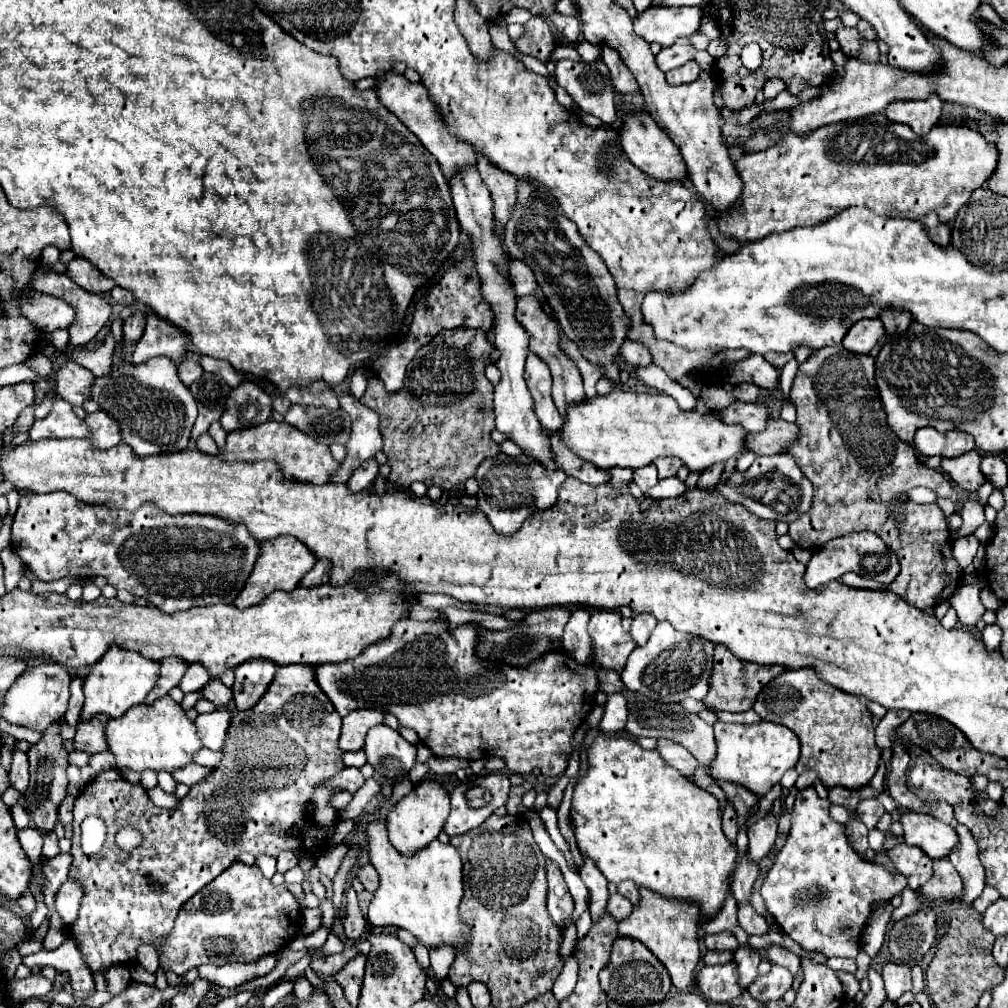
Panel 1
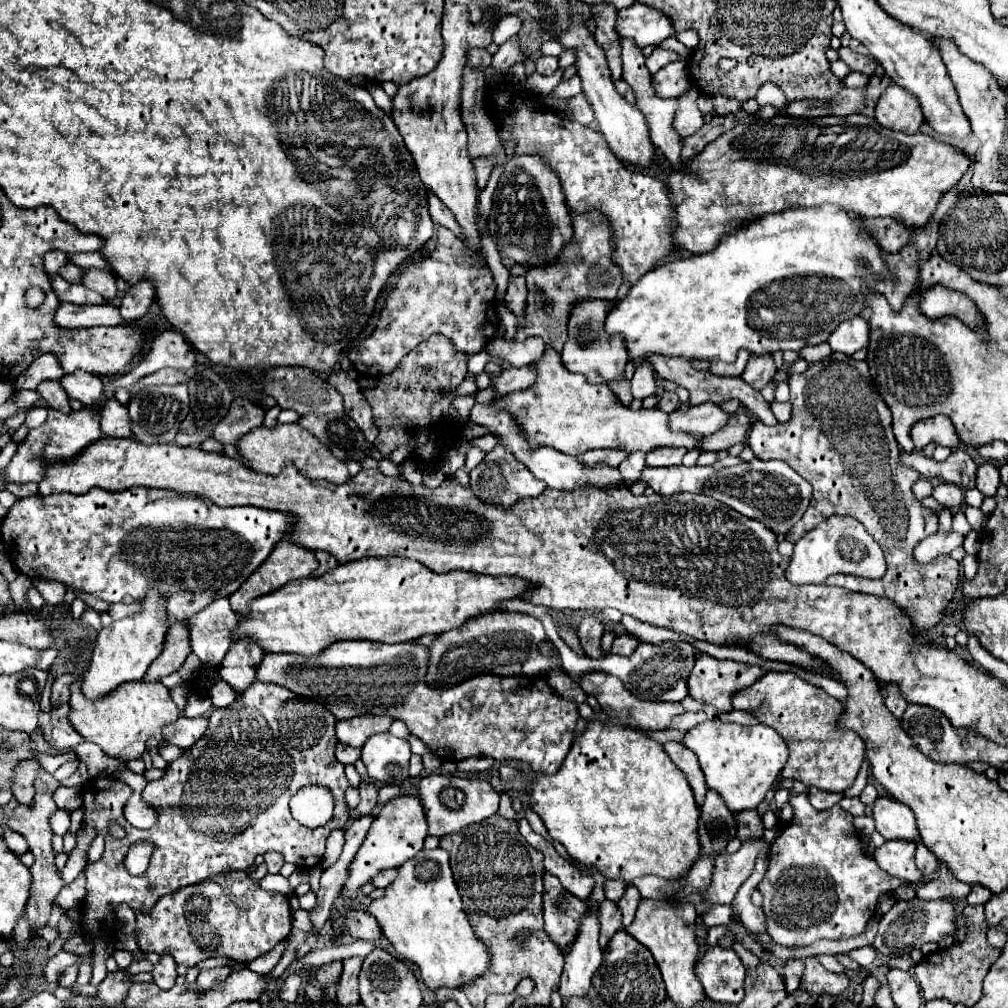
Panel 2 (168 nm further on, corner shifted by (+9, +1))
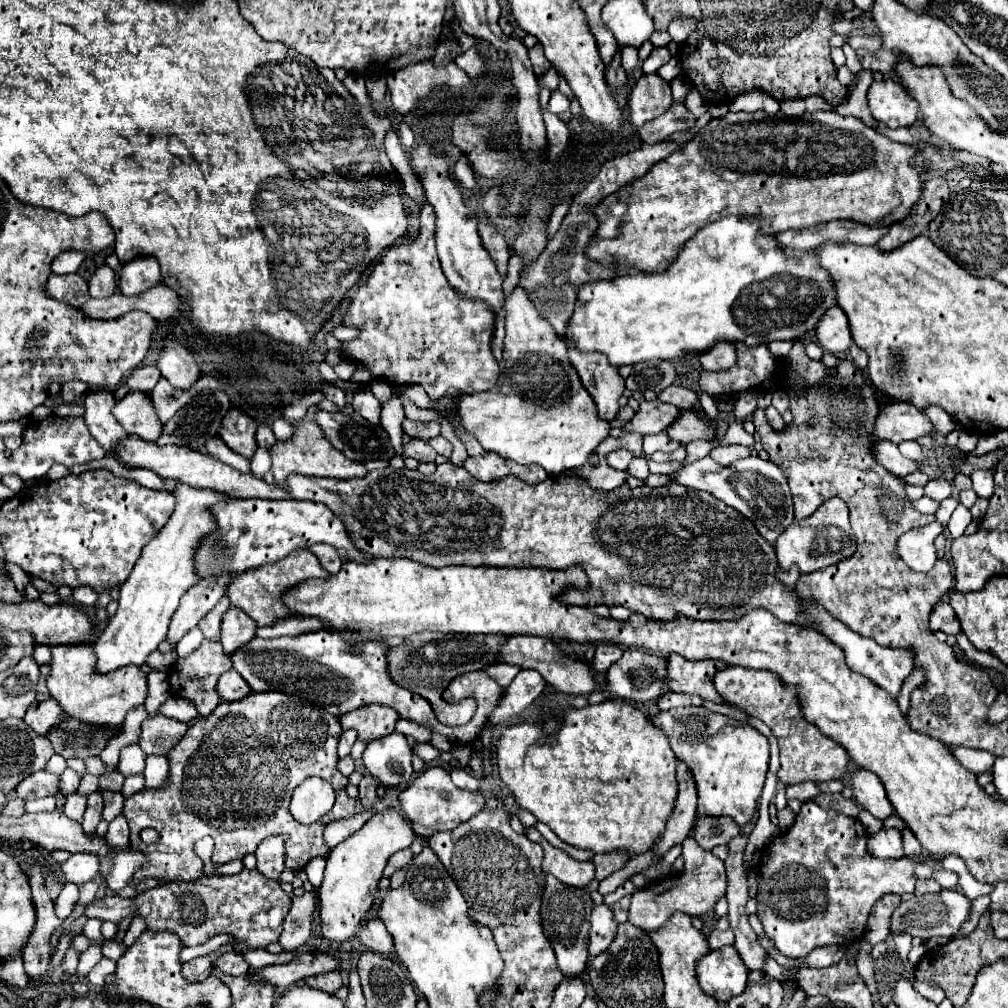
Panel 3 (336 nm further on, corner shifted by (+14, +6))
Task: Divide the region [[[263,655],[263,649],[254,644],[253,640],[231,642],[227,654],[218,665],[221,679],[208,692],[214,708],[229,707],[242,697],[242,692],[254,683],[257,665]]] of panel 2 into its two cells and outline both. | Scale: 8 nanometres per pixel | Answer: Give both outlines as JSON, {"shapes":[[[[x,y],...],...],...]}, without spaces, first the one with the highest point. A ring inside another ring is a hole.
{"shapes":[[[[233,640],[227,654],[218,665],[218,674],[236,692],[244,692],[254,683],[257,665],[262,661],[263,649],[253,640]]],[[[220,679],[216,685],[212,686],[208,692],[208,696],[211,699],[211,704],[214,708],[229,707],[236,699],[242,697],[242,692],[236,692],[227,681]]]]}

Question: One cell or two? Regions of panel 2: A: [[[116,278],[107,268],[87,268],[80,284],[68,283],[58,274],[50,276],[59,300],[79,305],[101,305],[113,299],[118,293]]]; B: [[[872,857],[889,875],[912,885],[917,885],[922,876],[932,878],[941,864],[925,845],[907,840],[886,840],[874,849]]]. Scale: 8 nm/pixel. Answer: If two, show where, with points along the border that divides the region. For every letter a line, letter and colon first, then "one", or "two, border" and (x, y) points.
A: two, border (81, 283), (96, 291), (105, 302)
B: two, border (917, 843), (915, 845), (914, 862), (922, 875)

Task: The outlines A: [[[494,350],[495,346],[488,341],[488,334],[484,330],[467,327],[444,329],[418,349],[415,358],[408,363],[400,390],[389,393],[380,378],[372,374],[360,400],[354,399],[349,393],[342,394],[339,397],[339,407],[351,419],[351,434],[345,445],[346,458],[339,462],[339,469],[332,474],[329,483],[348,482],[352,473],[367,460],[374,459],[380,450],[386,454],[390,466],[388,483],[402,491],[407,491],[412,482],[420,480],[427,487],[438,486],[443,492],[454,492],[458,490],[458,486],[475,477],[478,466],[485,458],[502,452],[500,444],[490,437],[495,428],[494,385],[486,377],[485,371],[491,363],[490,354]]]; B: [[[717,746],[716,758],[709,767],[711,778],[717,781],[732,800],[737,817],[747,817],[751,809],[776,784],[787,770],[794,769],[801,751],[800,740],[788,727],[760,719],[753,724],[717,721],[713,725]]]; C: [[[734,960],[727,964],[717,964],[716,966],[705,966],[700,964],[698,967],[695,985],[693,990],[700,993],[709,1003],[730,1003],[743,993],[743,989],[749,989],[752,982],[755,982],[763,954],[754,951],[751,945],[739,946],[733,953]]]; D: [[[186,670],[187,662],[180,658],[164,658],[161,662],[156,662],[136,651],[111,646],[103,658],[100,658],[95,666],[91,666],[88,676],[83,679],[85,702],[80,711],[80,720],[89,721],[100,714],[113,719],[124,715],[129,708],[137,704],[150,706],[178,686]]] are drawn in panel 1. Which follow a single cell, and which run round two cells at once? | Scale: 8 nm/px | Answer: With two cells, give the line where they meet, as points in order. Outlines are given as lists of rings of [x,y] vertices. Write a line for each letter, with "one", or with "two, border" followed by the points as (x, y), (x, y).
A: two, border (358, 401), (369, 407), (377, 415), (379, 434), (382, 438), (381, 450)
B: two, border (717, 781), (734, 781), (759, 797)
C: two, border (733, 960), (737, 967), (737, 982), (742, 989)
D: two, border (161, 662), (156, 681), (143, 702)

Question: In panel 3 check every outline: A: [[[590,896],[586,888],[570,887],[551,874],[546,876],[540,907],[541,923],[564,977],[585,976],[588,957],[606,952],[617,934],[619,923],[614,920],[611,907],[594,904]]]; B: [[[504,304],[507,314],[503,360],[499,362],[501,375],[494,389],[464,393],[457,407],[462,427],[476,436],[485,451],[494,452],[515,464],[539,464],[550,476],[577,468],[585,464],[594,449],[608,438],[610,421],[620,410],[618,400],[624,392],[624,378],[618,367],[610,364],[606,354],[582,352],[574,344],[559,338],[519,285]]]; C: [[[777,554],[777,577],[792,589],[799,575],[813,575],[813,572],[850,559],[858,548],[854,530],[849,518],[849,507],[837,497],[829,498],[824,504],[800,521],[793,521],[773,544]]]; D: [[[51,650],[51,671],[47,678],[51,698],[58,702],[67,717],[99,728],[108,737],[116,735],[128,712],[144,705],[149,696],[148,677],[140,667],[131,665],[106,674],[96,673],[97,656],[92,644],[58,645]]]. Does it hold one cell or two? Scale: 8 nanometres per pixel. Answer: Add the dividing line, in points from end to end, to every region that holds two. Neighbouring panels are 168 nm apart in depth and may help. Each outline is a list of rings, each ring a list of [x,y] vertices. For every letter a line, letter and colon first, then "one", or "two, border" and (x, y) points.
A: two, border (595, 904), (590, 912), (587, 946), (589, 955)
B: two, border (567, 343), (569, 363), (593, 399), (597, 412), (609, 421)
C: two, border (779, 566), (782, 570), (787, 570), (793, 566), (799, 574)
D: one

